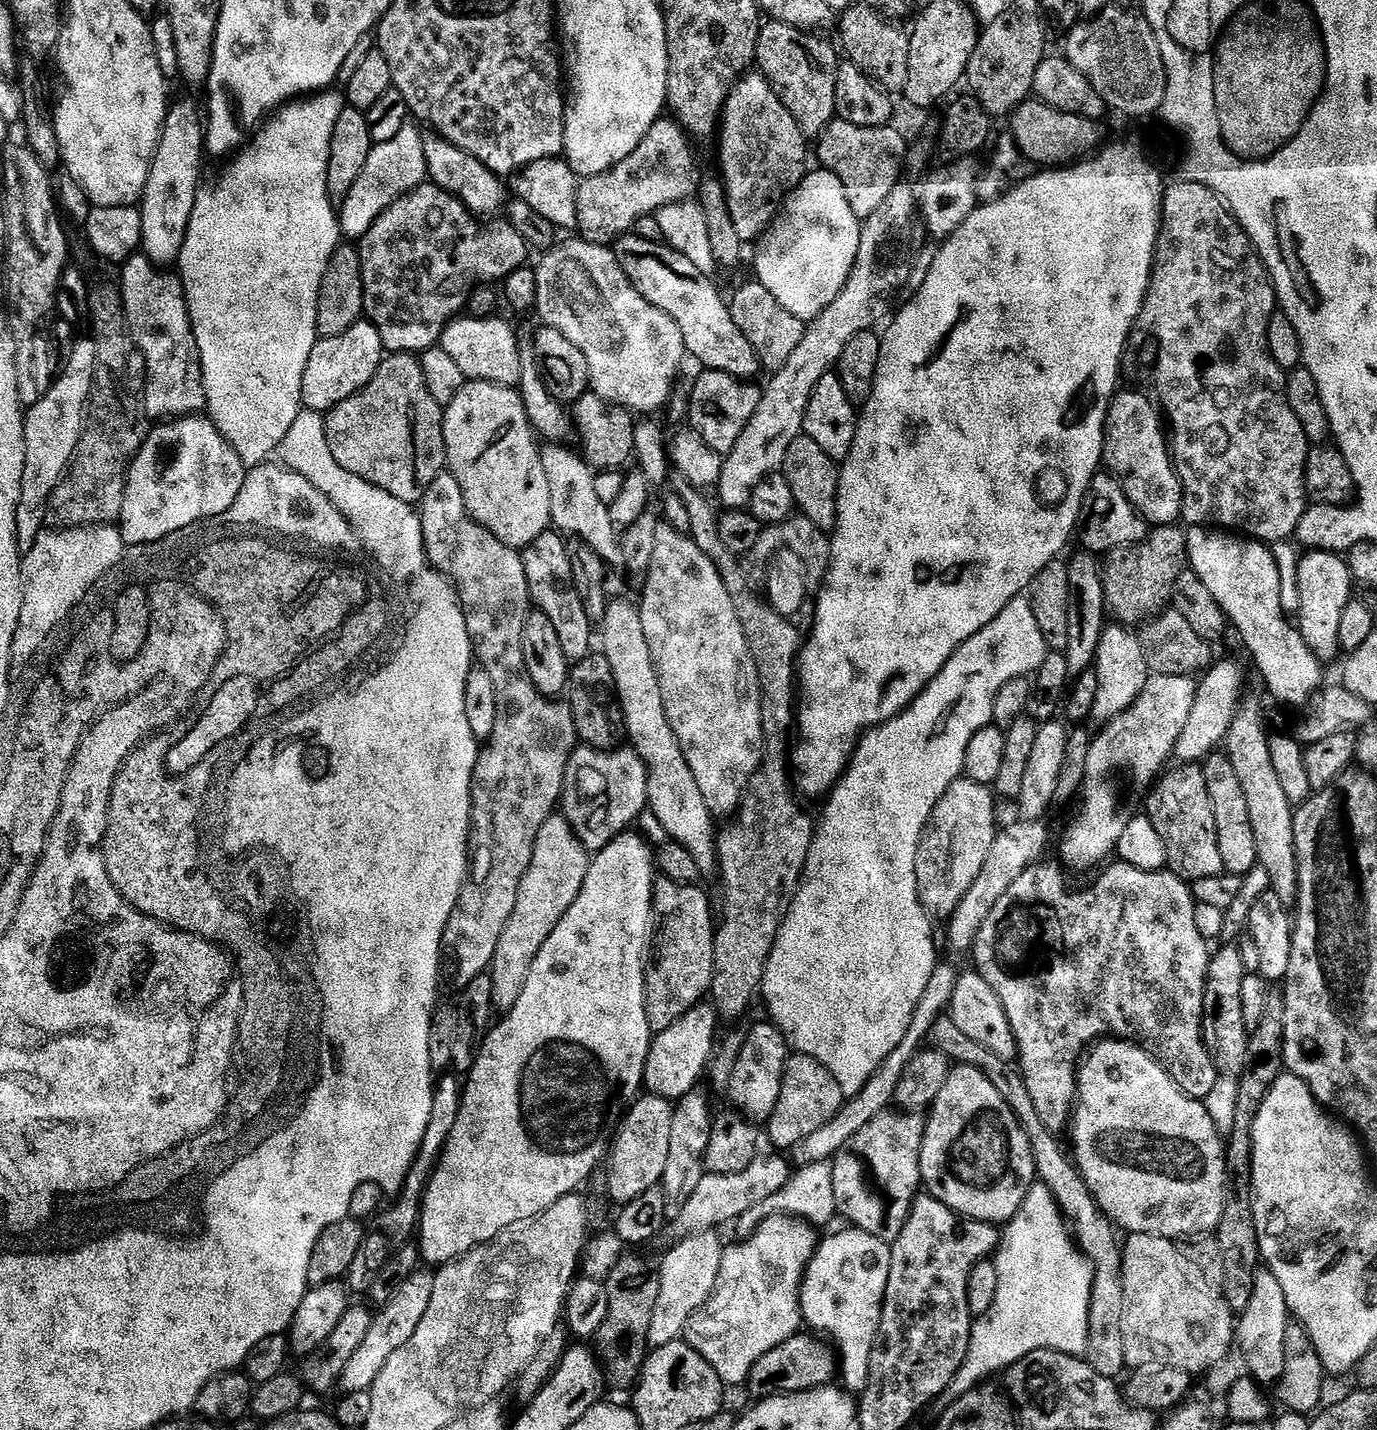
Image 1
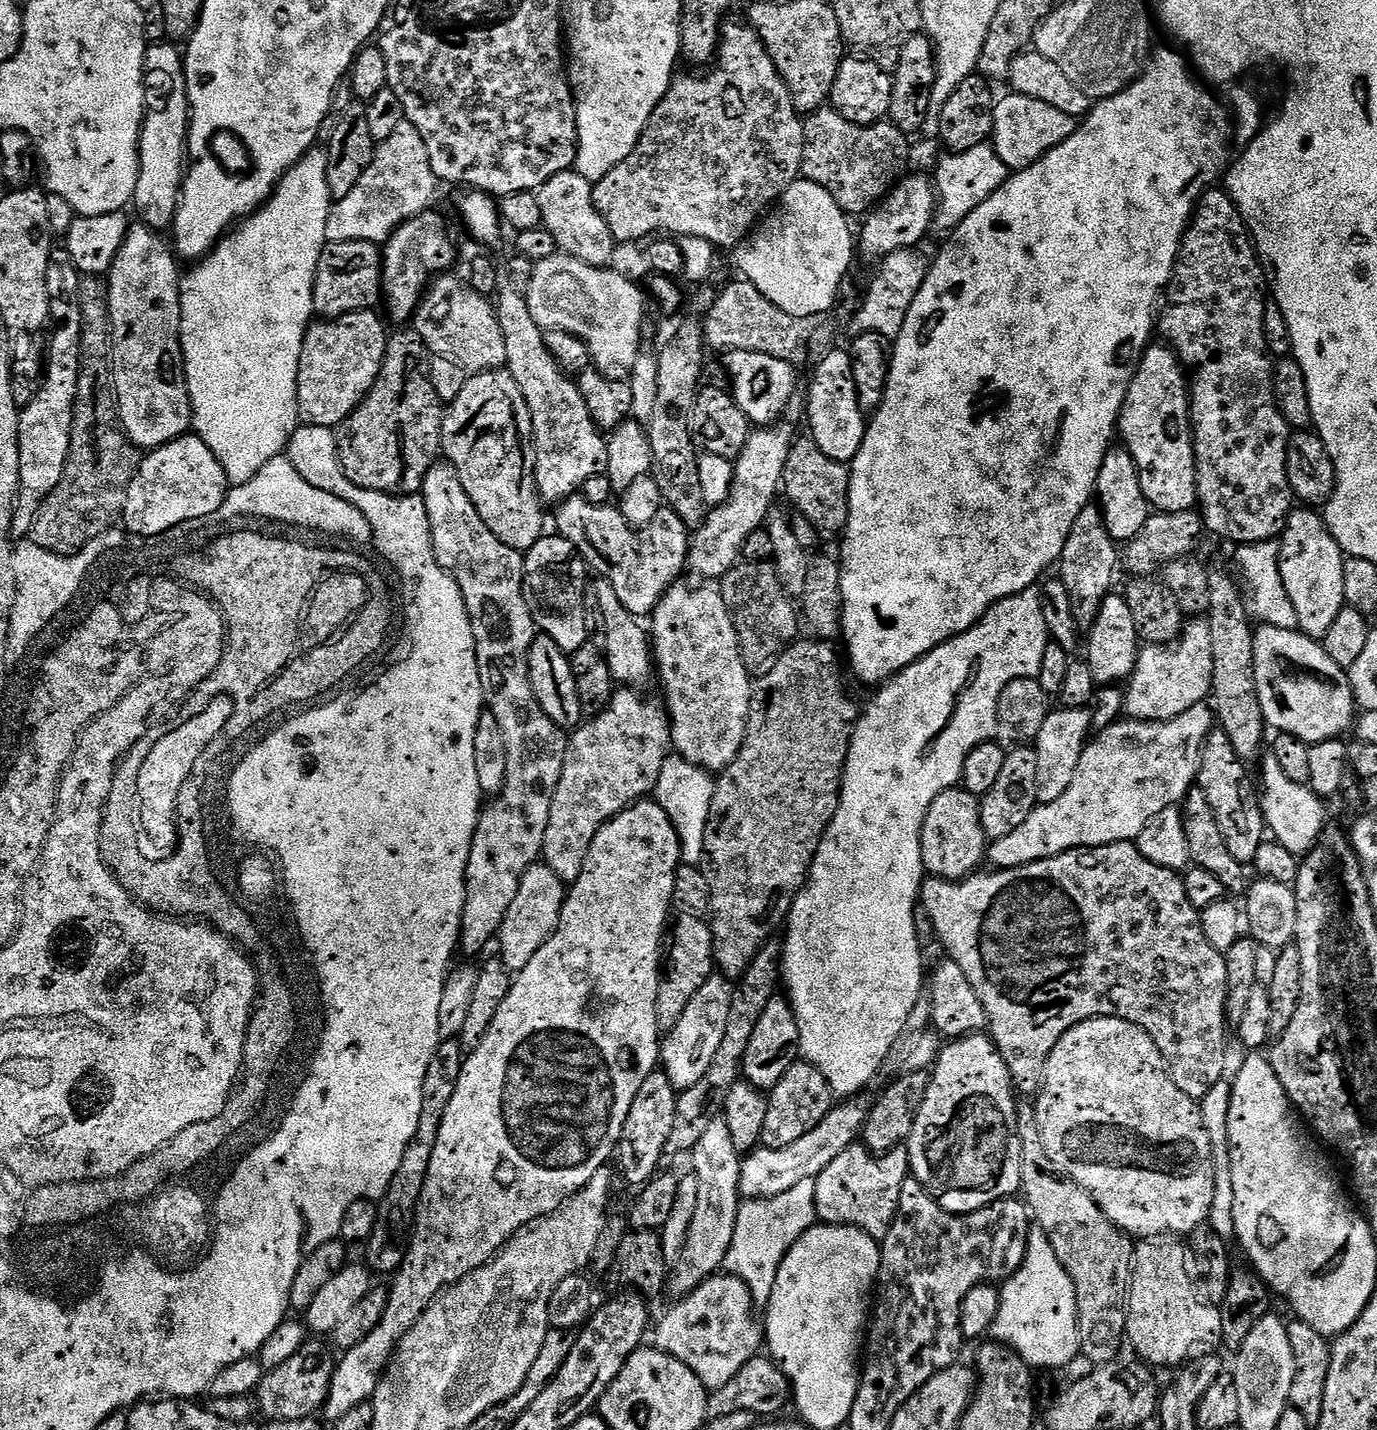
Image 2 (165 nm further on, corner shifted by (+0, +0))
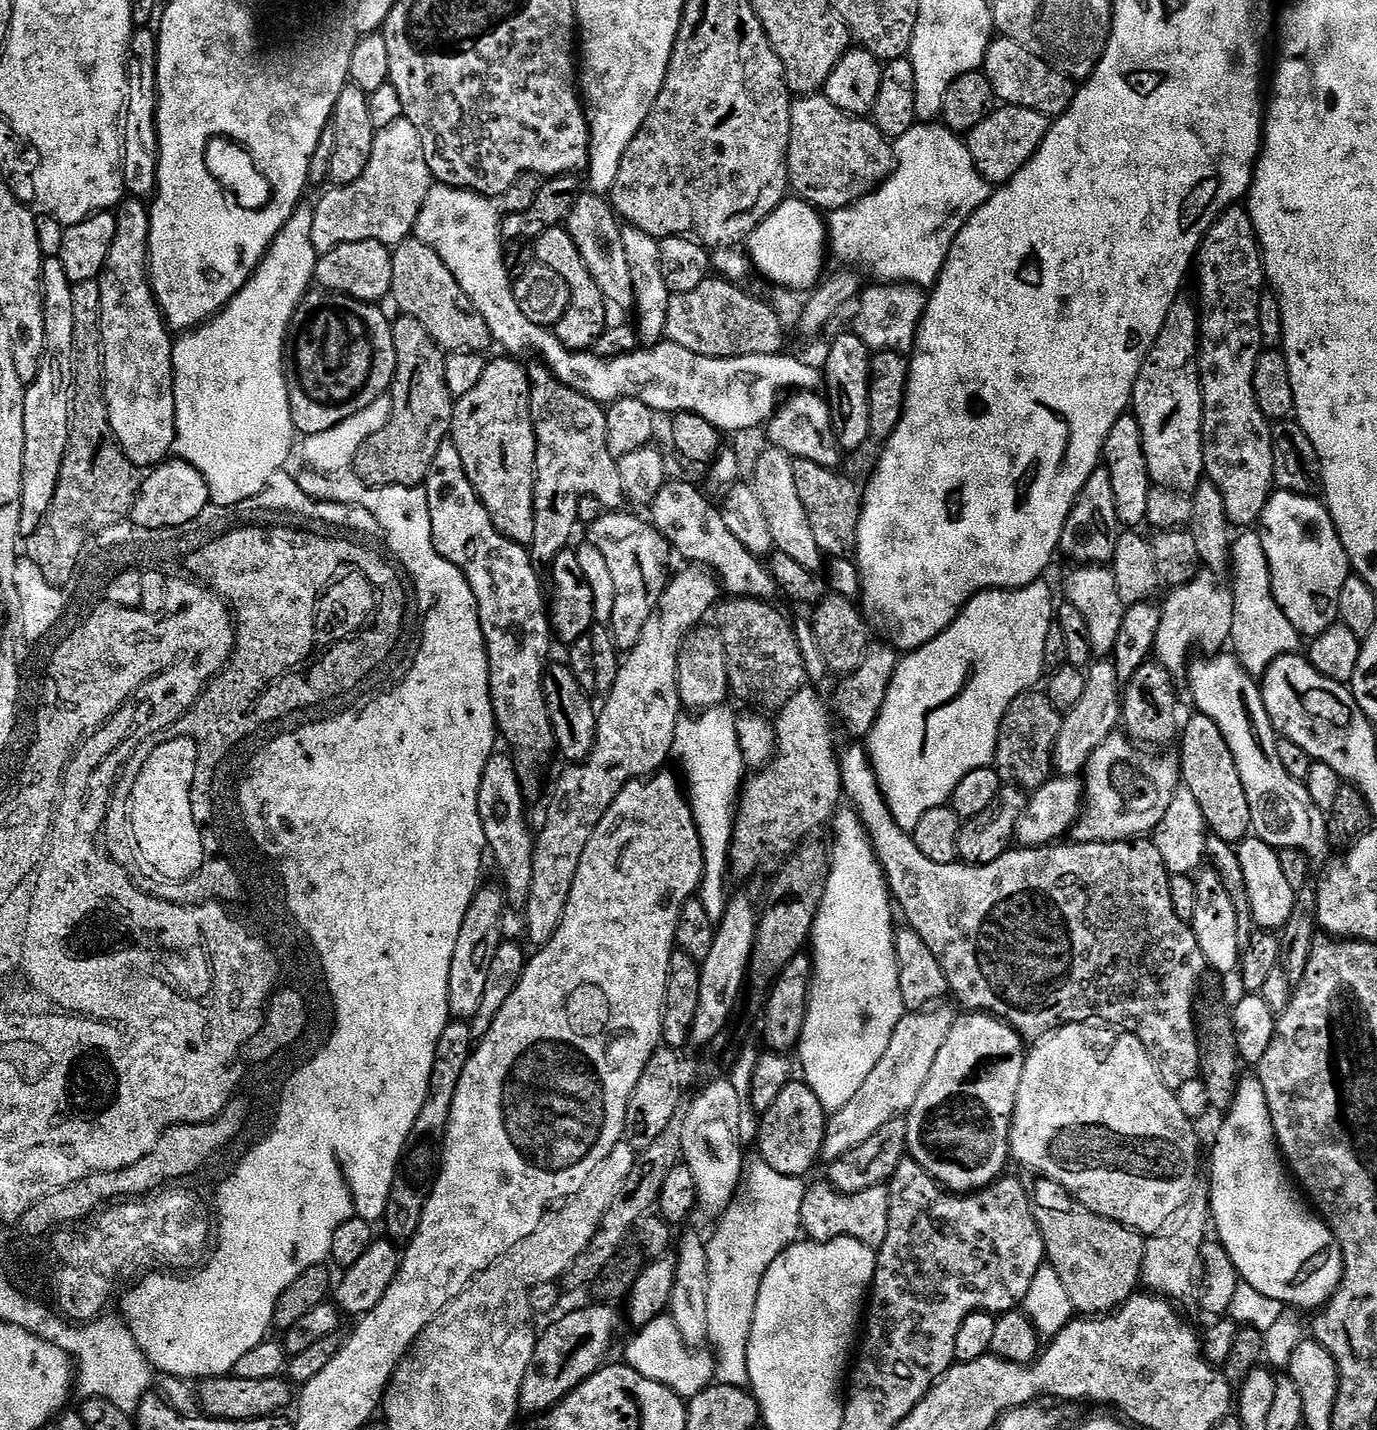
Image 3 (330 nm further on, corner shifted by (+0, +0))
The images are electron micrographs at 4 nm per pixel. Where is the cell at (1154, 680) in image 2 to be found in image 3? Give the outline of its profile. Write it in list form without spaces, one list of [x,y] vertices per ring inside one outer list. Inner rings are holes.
[[[1201,570],[1190,582],[1186,582],[1182,586],[1172,588],[1169,596],[1162,600],[1160,613],[1162,614],[1162,622],[1158,626],[1158,638],[1156,639],[1156,650],[1154,653],[1155,663],[1165,669],[1173,678],[1187,673],[1190,667],[1190,661],[1193,659],[1194,653],[1192,648],[1205,648],[1205,653],[1216,654],[1221,651],[1220,648],[1229,643],[1232,639],[1232,627],[1234,626],[1234,598],[1232,597],[1231,587],[1227,583],[1224,584],[1219,575],[1207,570]]]

